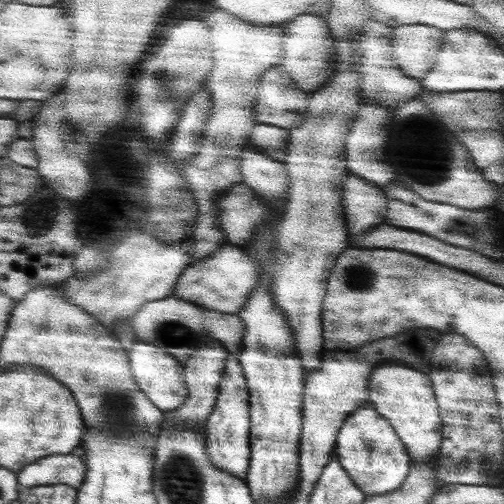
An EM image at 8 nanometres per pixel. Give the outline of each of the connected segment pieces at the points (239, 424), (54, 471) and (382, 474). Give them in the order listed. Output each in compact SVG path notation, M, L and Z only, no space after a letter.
M230 354L228 357L226 374L220 387L221 395L215 413L205 425L208 436L208 454L212 456L212 462L218 468L224 468L226 472L232 472L240 480L246 481L251 454L249 392L246 373L242 370L237 355Z
M72 453L52 455L24 466L19 476L22 489L57 484L79 489L88 478L88 464L84 457Z
M361 408L343 423L334 455L367 496L399 490L412 472L412 463L416 463L416 460L408 456L407 445L403 443L395 427L386 417L376 412L375 408Z

